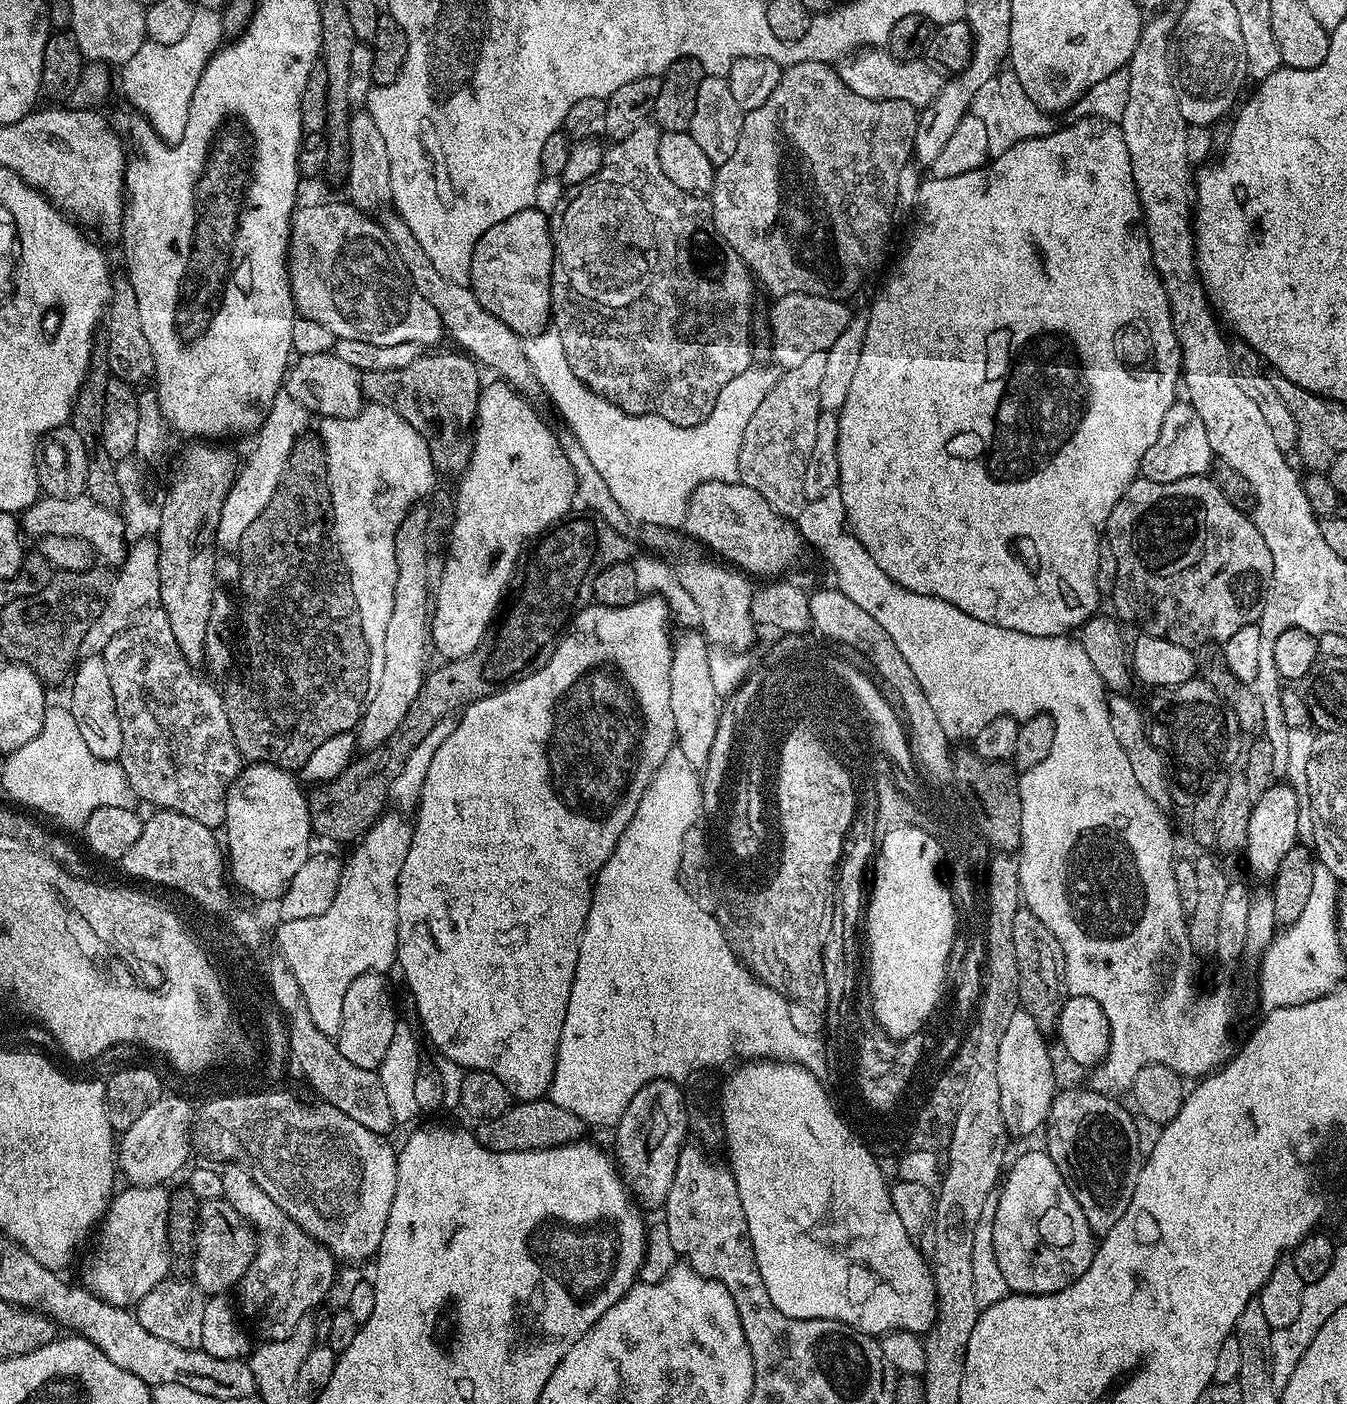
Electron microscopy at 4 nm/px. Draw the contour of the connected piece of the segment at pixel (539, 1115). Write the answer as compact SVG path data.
M541 1098L513 1103L512 1107L493 1120L485 1120L479 1125L481 1149L492 1154L513 1152L537 1152L547 1148L557 1148L563 1144L575 1144L585 1135L586 1125L578 1114L562 1110L553 1100Z

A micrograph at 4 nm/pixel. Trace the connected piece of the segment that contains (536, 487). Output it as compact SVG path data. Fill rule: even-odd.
M499 378L493 381L493 384L485 383L480 390L472 457L467 470L459 477L460 489L454 492L456 521L452 535L448 537L440 585L434 588L430 640L435 651L437 648L444 655L445 661L462 658L480 645L488 633L488 627L497 619L498 609L509 591L521 552L551 524L569 515L573 511L572 503L575 505L578 500L574 466L570 466L570 458L566 458L562 450L559 435L548 429L547 422L511 384Z

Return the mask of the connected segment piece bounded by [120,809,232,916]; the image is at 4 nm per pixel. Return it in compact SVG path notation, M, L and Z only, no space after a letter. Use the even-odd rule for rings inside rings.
M159 809L153 811L152 816L144 820L142 832L138 840L126 852L120 861L123 867L130 875L146 880L152 884L158 884L172 890L176 890L186 896L206 911L212 913L212 916L222 916L232 904L232 894L226 886L224 876L226 874L226 858L221 841L216 838L217 833L202 822L195 822L192 818L178 814L174 811Z

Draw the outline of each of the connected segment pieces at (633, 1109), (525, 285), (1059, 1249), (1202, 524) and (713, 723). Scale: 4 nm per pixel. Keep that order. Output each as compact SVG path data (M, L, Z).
M655 1080L630 1098L626 1114L615 1124L618 1171L633 1201L641 1209L663 1209L666 1194L674 1182L674 1170L678 1170L678 1154L689 1139L688 1119L686 1118L685 1091L672 1080Z
M533 206L518 210L518 214L510 214L510 218L498 222L498 226L490 226L490 230L486 230L486 234L482 234L474 246L468 275L468 284L478 302L482 302L482 306L486 306L494 318L506 322L510 330L524 338L545 331L552 315L552 259L556 252L552 249L549 217L544 217L538 209Z
M1047 1151L1024 1152L1010 1168L1011 1164L999 1185L1000 1197L992 1212L994 1258L998 1258L998 1270L1002 1270L1002 1278L1006 1278L1009 1293L1048 1296L1052 1292L1061 1292L1086 1274L1096 1253L1094 1233L1086 1222L1086 1214L1082 1214L1082 1206L1078 1206L1074 1194L1066 1186L1058 1166L1048 1157Z
M1207 475L1182 478L1178 482L1162 482L1161 484L1143 478L1133 480L1132 485L1122 494L1122 498L1118 498L1114 510L1110 510L1110 518L1106 525L1106 543L1110 545L1118 567L1114 590L1110 593L1110 600L1115 608L1113 611L1119 621L1125 625L1132 624L1140 628L1138 630L1143 635L1166 638L1168 642L1175 642L1196 650L1199 649L1198 646L1212 642L1223 644L1235 631L1242 630L1243 626L1257 623L1262 610L1265 609L1266 598L1271 591L1274 558L1270 558L1270 550L1266 550L1266 541L1262 538L1251 515L1233 506L1226 498L1226 494L1222 494L1215 479Z
M680 630L680 633L675 633L670 670L670 707L674 709L679 755L684 756L689 766L697 770L703 770L707 766L722 713L722 696L710 674L709 649L710 644L703 631Z

